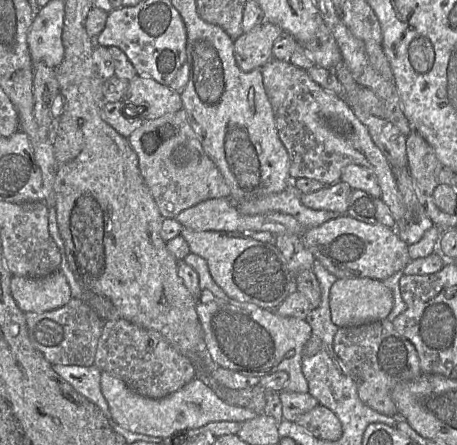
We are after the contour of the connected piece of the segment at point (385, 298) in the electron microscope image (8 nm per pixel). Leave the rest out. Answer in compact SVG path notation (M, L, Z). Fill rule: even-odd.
M342 278L337 279L330 289L329 308L331 320L339 328L360 326L386 319L393 306L393 293L380 280Z

